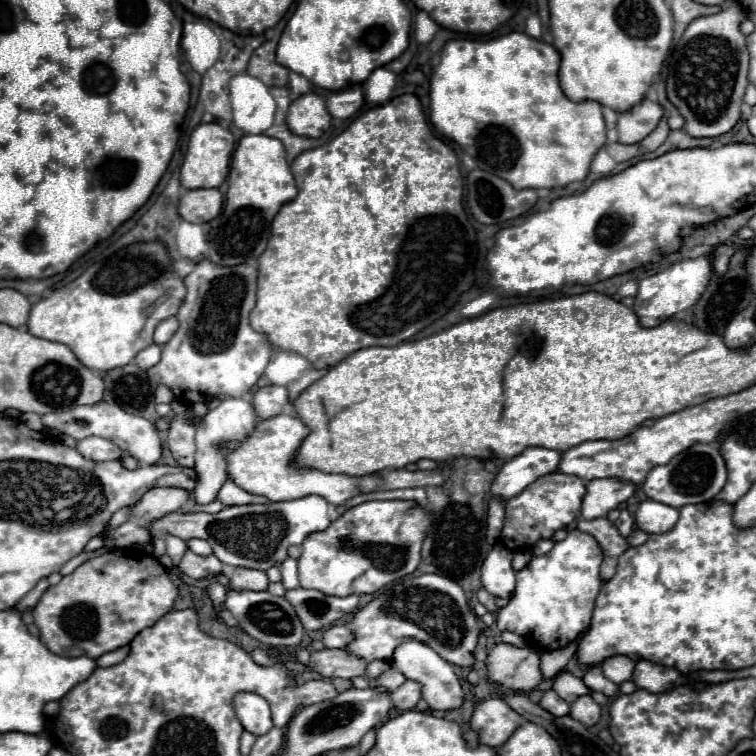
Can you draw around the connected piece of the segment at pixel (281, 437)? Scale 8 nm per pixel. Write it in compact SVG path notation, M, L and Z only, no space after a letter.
M276 416L258 424L250 438L246 438L234 452L228 456L228 476L246 492L266 496L272 502L296 500L310 494L322 496L334 506L346 504L352 496L360 494L356 476L346 474L326 474L314 468L296 468L292 466L294 454L298 452L304 438L310 434L310 428L298 416Z

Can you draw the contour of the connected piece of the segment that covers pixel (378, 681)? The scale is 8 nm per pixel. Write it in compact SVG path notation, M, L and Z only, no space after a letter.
M392 666L392 668L386 670L384 674L380 674L378 678L370 678L368 684L370 684L370 686L384 686L386 690L394 692L398 686L404 684L404 680L406 680L406 678L404 678L404 676L402 676L402 674Z

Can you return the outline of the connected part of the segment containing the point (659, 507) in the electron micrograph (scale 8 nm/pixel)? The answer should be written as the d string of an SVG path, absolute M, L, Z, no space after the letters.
M644 500L636 510L636 526L648 534L668 532L676 524L676 520L678 510L656 500Z

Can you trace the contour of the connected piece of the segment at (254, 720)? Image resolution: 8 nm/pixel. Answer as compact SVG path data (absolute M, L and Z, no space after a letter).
M242 692L234 698L234 708L236 708L236 716L240 724L244 726L244 730L260 736L272 728L270 706L266 704L262 696Z

